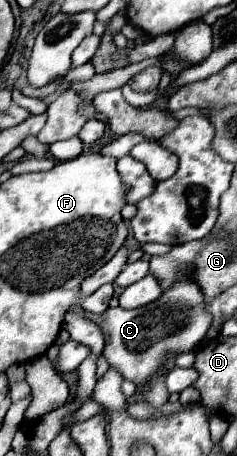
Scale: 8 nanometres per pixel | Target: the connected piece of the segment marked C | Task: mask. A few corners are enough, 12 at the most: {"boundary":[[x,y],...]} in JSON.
{"boundary":[[190,277],[138,309],[70,311],[104,333],[104,359],[140,385],[192,351],[212,317]]}

